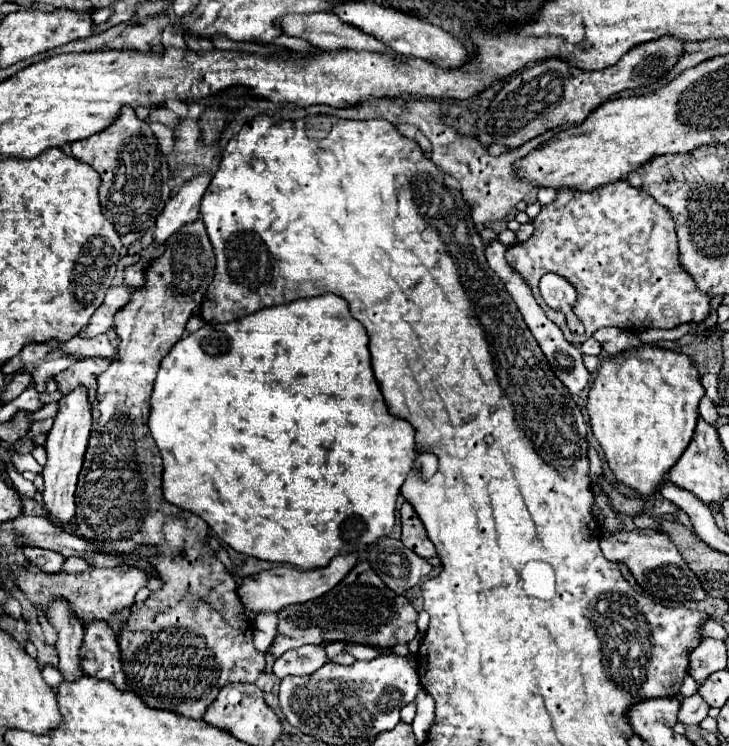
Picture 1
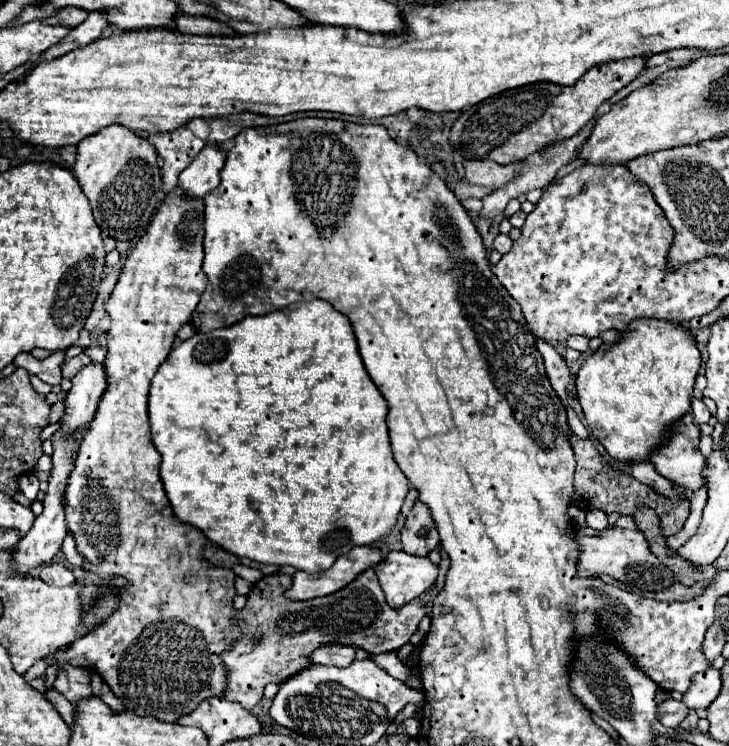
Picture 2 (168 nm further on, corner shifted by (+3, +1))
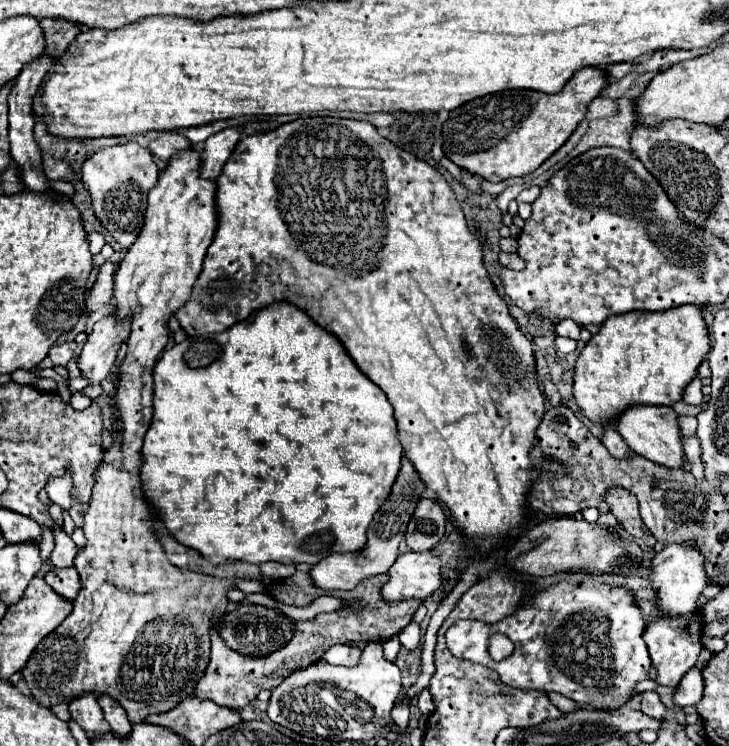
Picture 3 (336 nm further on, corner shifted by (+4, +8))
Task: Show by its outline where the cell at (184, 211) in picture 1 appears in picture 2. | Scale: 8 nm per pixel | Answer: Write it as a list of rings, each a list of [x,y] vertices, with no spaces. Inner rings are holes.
[[[207,144],[201,154],[179,176],[179,186],[185,190],[185,194],[203,198],[209,190],[217,188],[225,156],[227,154],[221,146]]]

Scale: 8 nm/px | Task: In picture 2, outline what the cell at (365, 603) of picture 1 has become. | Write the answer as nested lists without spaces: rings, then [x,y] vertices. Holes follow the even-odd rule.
[[[373,568],[365,570],[343,590],[305,602],[285,596],[289,584],[289,574],[271,574],[253,584],[245,608],[237,612],[241,638],[229,648],[229,652],[221,654],[227,670],[227,688],[223,696],[229,698],[229,702],[241,704],[245,710],[251,710],[261,700],[267,684],[281,684],[299,670],[307,668],[311,664],[309,656],[315,648],[323,644],[345,644],[363,648],[369,654],[399,650],[409,642],[419,626],[419,620],[427,614],[425,604],[419,598],[399,610],[391,608],[385,602]],[[255,634],[261,636],[261,642],[253,642]]]

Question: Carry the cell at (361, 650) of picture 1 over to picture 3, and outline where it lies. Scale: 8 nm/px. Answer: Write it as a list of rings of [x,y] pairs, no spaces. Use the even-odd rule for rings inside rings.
[[[390,637],[388,641],[384,641],[384,657],[386,657],[388,661],[394,663],[398,651],[400,651],[400,641],[398,641],[398,637]]]

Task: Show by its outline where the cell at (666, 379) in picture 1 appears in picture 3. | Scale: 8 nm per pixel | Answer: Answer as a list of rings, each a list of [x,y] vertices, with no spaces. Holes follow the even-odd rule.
[[[674,307],[672,311],[630,311],[612,315],[580,351],[574,369],[574,399],[580,411],[596,425],[616,425],[616,419],[632,405],[674,405],[698,373],[698,365],[710,351],[710,339],[698,307]]]

